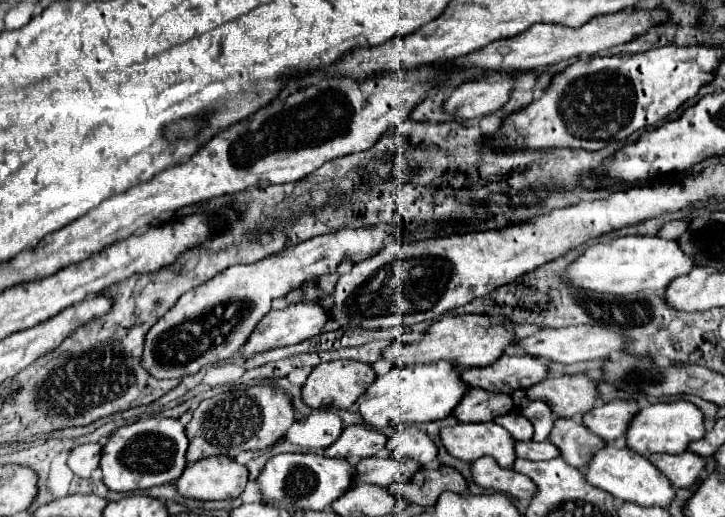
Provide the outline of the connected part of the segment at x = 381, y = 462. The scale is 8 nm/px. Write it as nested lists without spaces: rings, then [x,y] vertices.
[[[366,457],[356,465],[356,483],[370,483],[388,487],[398,481],[410,481],[414,473],[418,473],[420,465],[414,465],[414,461],[394,461],[392,457]]]

